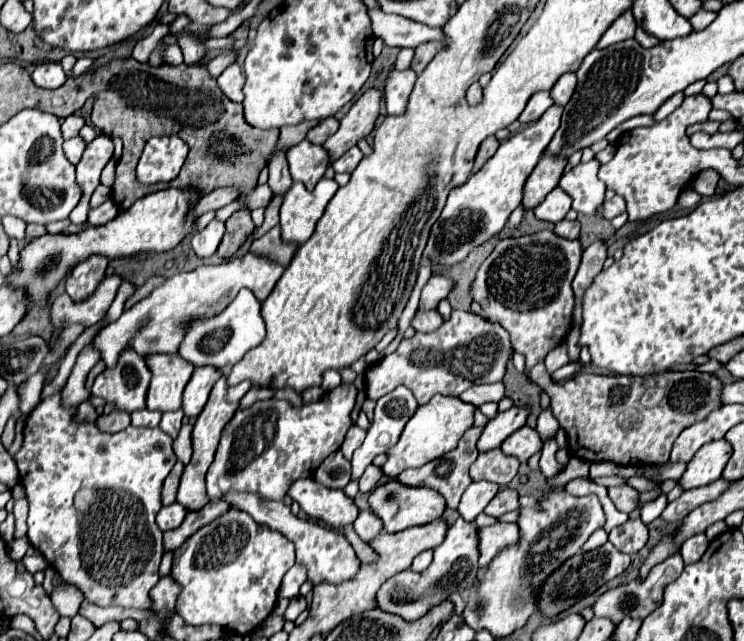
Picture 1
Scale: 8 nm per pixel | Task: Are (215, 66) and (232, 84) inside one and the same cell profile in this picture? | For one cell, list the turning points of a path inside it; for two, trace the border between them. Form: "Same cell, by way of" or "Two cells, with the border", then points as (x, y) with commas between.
Two cells, with the border (217, 79), (218, 76), (220, 76), (220, 74), (224, 72), (224, 70), (226, 70), (226, 68), (230, 67), (230, 64), (233, 64), (237, 61)

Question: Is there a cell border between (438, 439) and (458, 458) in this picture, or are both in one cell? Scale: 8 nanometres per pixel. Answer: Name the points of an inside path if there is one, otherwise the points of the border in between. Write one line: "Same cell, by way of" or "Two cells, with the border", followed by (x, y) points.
Two cells, with the border (398, 477), (404, 470), (421, 468), (424, 464), (435, 460), (437, 457), (451, 452), (458, 445), (464, 432), (470, 430), (474, 425)

